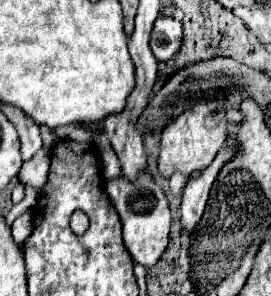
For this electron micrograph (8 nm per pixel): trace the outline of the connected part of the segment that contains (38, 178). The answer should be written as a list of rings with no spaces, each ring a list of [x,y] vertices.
[[[41,148],[31,160],[27,160],[23,164],[19,178],[23,178],[25,182],[33,184],[39,190],[43,186],[43,182],[47,180],[47,162],[49,162],[49,152],[45,148]]]

